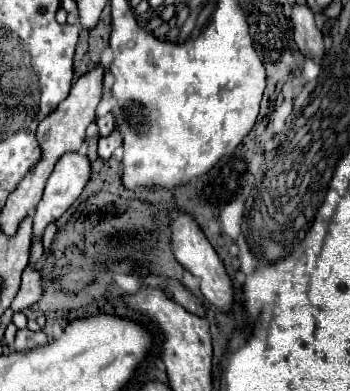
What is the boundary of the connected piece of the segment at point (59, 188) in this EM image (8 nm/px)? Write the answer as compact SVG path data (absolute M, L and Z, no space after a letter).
M67 152L63 156L51 178L47 180L45 194L37 204L35 218L33 218L33 234L43 236L45 226L51 220L59 220L63 212L77 200L91 178L91 162L89 156L83 152Z

